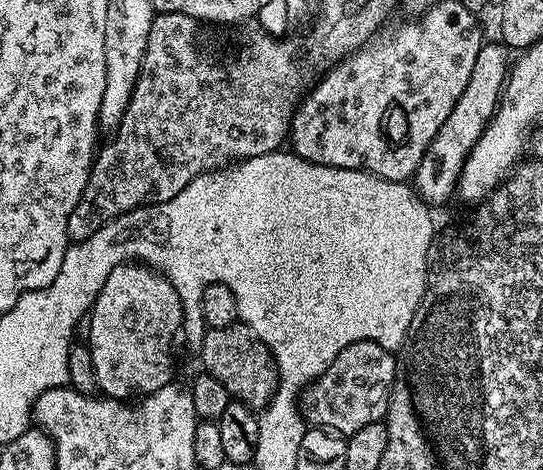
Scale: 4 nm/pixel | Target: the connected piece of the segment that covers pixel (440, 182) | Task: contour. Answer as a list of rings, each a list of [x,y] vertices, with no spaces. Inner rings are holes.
[[[486,41],[479,48],[479,56],[475,56],[475,65],[471,67],[471,77],[467,80],[467,88],[463,88],[463,96],[455,100],[455,108],[451,108],[451,116],[443,120],[443,128],[431,140],[429,150],[423,156],[415,175],[415,190],[426,203],[445,202],[454,197],[457,181],[461,179],[461,169],[481,134],[493,119],[497,111],[505,83],[511,69],[511,51],[504,42]]]

